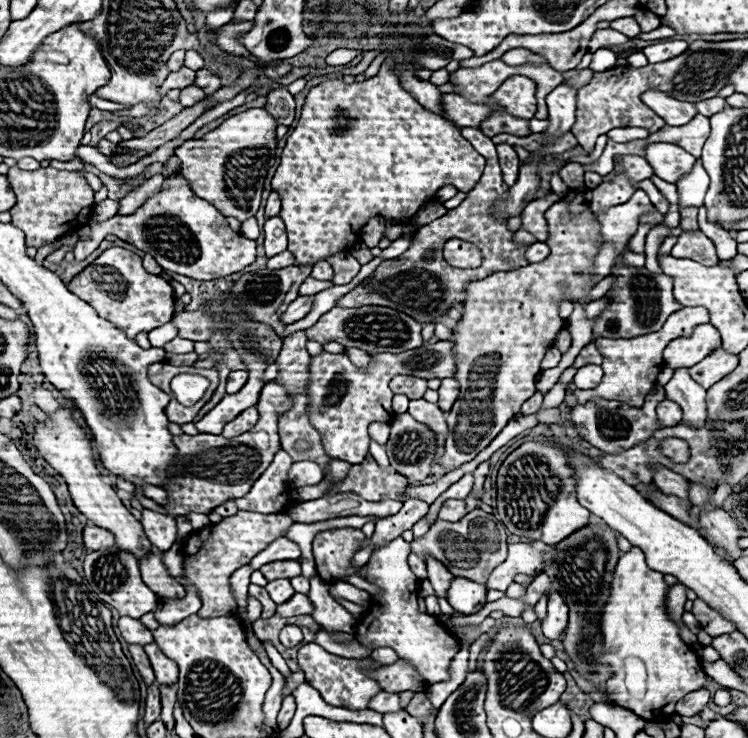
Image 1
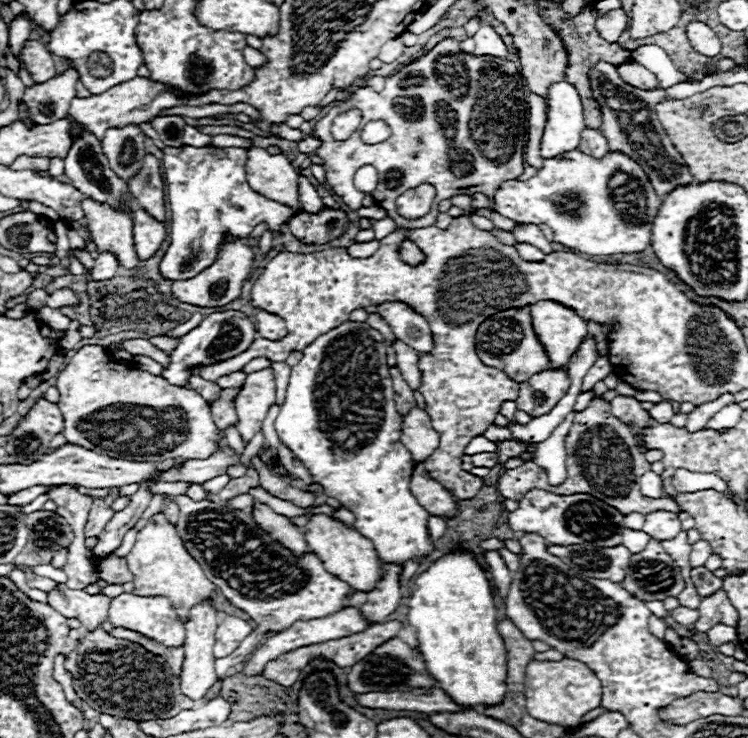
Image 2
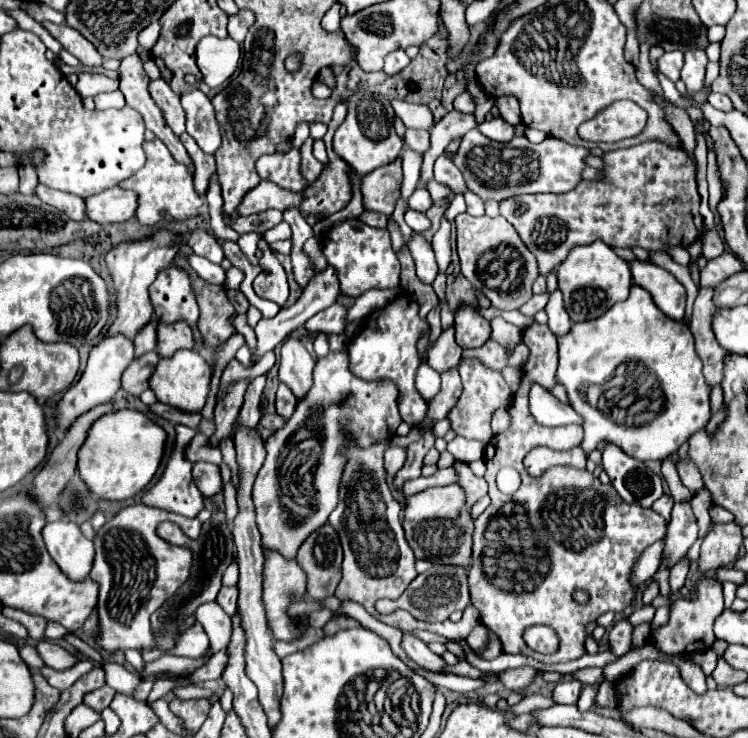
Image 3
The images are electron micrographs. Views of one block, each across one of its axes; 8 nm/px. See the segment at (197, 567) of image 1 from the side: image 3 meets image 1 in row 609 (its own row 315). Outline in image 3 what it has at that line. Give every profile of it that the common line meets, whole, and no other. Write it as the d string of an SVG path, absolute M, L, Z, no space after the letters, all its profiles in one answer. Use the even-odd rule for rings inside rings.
M182 242L180 250L174 258L174 266L184 268L188 272L200 312L202 312L200 314L200 332L204 336L206 348L216 348L222 342L226 342L232 334L236 334L236 328L232 324L236 312L232 308L232 304L228 302L224 288L212 286L212 284L200 280L200 276L196 276L196 272L188 264L188 254L192 254L192 248L186 242Z

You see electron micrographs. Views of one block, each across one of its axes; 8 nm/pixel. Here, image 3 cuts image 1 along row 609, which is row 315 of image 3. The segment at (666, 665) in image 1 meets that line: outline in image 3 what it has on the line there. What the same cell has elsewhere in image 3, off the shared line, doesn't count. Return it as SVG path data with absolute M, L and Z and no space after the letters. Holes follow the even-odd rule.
M632 284L630 288L630 296L624 300L624 302L618 302L614 304L604 316L596 318L596 320L588 320L584 324L572 324L570 332L566 336L560 336L558 338L558 348L560 348L560 360L558 360L558 372L556 372L556 378L560 380L560 384L564 384L566 392L568 392L568 398L570 398L570 404L572 408L582 414L584 418L584 440L582 440L582 448L588 452L592 452L592 448L596 446L596 442L600 440L608 440L612 444L616 444L618 448L622 448L628 456L634 456L636 460L642 460L642 462L648 462L648 460L662 460L674 452L678 452L678 448L690 440L692 434L700 432L712 412L710 412L710 386L706 384L704 376L702 376L702 364L700 364L700 358L696 356L694 352L694 340L692 340L692 332L688 330L688 326L684 322L676 322L668 316L664 316L664 312L660 312L656 308L656 304L652 302L652 298L648 296L648 292L644 292L644 288Z

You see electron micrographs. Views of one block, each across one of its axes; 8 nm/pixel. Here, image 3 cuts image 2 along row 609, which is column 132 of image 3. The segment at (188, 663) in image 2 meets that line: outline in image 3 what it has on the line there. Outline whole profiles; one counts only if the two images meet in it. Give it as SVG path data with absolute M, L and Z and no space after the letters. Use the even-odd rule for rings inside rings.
M118 186L86 198L86 216L98 224L118 224L136 212L136 194Z

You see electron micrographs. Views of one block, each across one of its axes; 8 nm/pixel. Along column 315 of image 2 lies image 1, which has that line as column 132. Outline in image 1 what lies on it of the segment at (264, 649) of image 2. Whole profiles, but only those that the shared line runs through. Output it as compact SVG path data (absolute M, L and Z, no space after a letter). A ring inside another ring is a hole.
M122 616L118 620L118 628L122 632L122 638L128 642L128 644L140 644L140 646L146 646L152 640L152 632L140 624L140 620L132 620L128 616Z

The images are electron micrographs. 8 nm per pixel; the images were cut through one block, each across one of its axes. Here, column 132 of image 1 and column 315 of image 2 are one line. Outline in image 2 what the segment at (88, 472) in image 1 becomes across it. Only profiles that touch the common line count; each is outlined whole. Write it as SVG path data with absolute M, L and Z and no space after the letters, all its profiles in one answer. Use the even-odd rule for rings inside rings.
M326 514L314 516L306 526L304 526L304 536L308 542L308 548L320 558L324 564L324 570L340 578L342 582L348 582L350 588L358 592L372 592L376 584L380 582L382 576L382 562L368 538L362 534L356 534L356 530L340 524L338 520L330 520Z

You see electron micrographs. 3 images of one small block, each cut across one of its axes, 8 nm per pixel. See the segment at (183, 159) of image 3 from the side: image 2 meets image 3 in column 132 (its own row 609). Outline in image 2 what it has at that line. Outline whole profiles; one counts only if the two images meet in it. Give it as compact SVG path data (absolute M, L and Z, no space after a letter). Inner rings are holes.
M60 584L48 594L50 606L66 618L78 618L86 632L96 630L108 618L110 598L104 594L86 594L82 590L70 590Z

